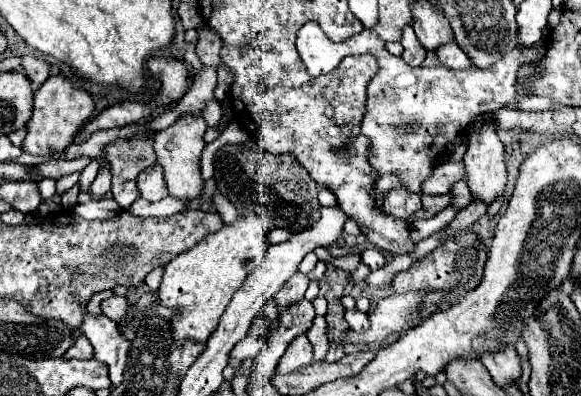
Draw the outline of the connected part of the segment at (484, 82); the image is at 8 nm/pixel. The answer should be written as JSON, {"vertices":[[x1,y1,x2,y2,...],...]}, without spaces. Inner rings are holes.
{"vertices":[[307,23,301,27,297,33,297,51,311,75,323,75,329,73,339,65,343,57,349,53,371,53,377,57,381,63,381,85,367,85,367,105,365,105,365,117,361,121,361,133,371,141,369,145,369,163,373,169,377,169,377,175,397,175,401,179,403,189,413,189,413,193,421,193,421,181,429,177,435,169,437,159,449,151,449,145,455,145,455,139,461,131,465,131,467,123,471,123,477,115,481,113,493,113,499,111,501,107,511,107,517,111,549,111,559,105,557,101,549,97,537,97,529,95,527,91,517,89,517,69,527,61,527,49,519,51,513,49,513,53,501,57,493,67,489,69,479,69,479,67,469,67,461,71,445,69,443,65,439,67,411,67,405,65,401,57,395,57,385,51,385,43,375,35,375,31,365,29,359,35,353,35,345,43,333,43,321,33,321,27,317,23]]}

